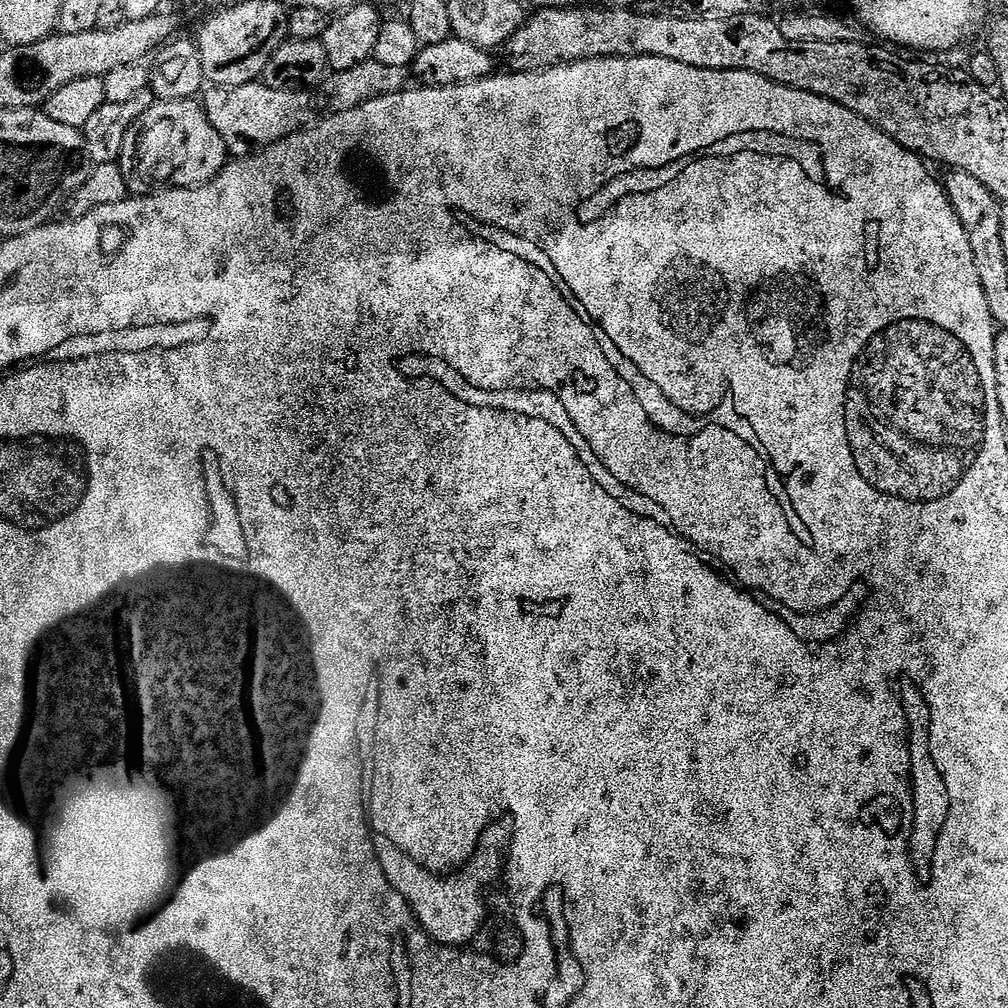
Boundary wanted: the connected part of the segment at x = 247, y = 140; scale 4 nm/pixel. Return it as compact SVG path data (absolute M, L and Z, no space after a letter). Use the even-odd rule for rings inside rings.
M236 82L231 88L212 86L203 93L203 96L202 107L205 114L214 126L214 130L222 134L229 153L236 158L243 158L283 140L294 128L292 108L306 107L309 98L304 94L268 88L263 82L256 82L256 84Z

